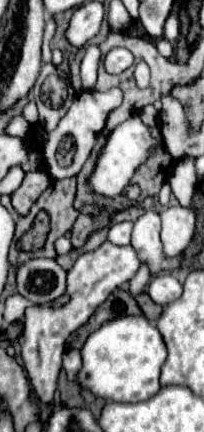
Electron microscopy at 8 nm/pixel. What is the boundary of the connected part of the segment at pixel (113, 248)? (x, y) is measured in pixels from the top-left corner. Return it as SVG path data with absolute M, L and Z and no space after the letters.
M105 241L99 249L91 253L83 253L73 269L67 273L67 295L69 301L61 307L49 307L47 303L43 305L33 305L25 309L23 317L23 343L21 343L21 359L27 369L29 381L37 397L45 403L53 401L55 389L57 389L57 377L61 371L61 355L65 349L67 337L77 331L87 319L93 315L93 311L111 295L113 289L129 281L139 269L139 257L131 245L119 247L109 241Z

